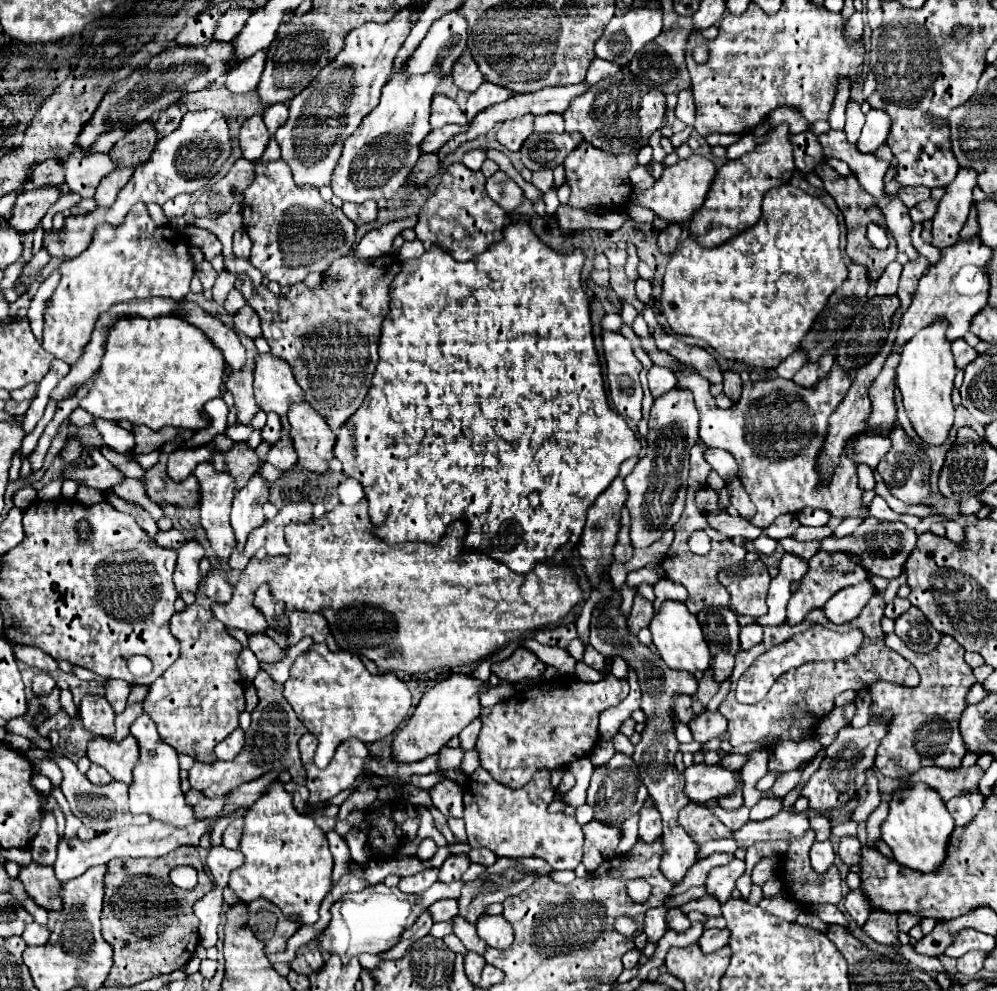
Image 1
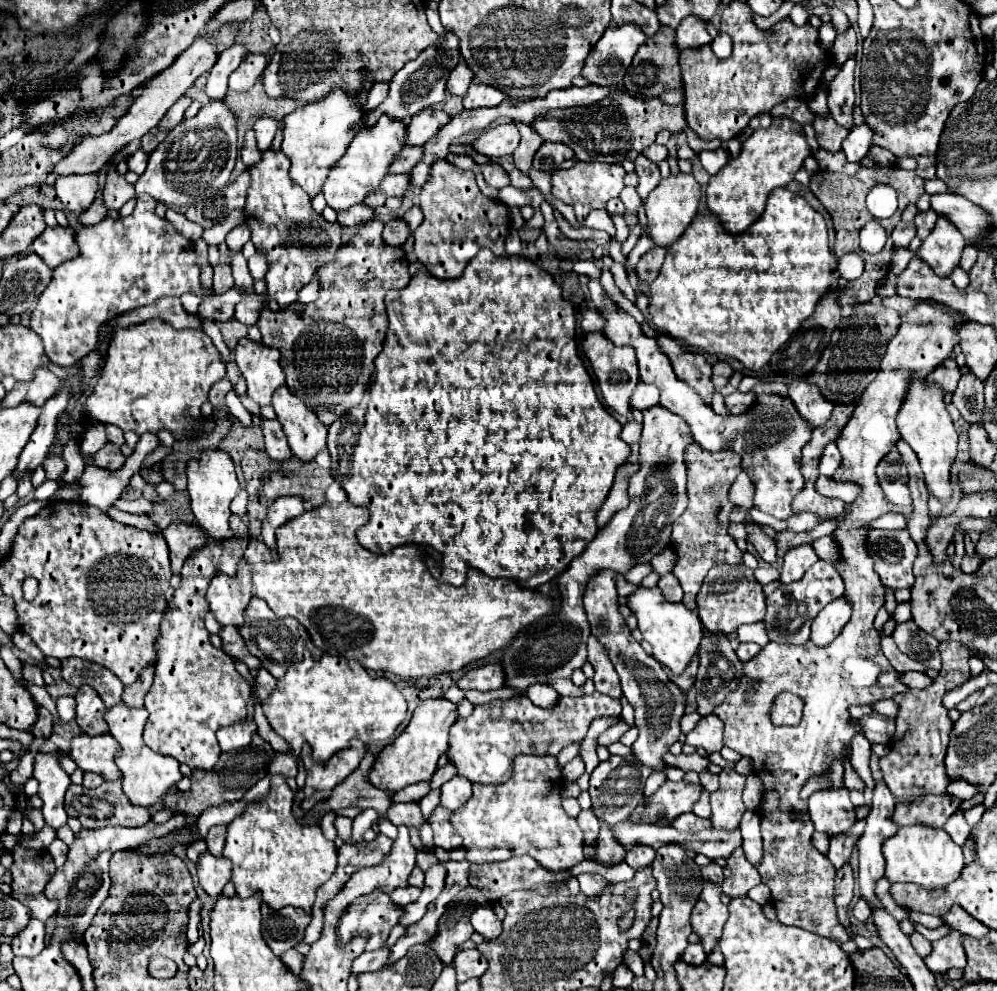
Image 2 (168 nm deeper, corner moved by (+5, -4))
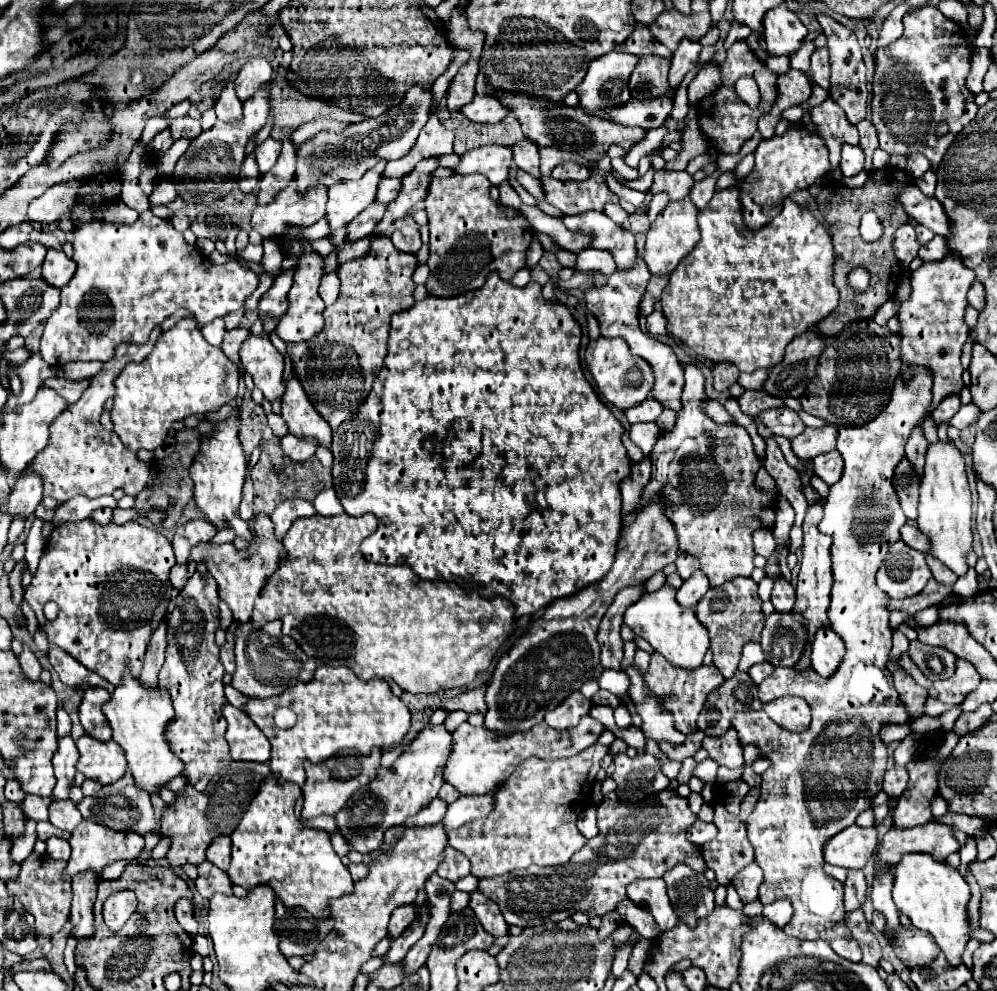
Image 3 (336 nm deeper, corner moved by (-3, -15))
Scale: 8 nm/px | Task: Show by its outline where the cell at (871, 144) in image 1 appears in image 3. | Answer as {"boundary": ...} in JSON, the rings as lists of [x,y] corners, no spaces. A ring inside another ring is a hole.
{"boundary":[[[852,144],[842,146],[840,170],[842,170],[844,176],[856,176],[858,172],[864,170],[864,150],[862,150],[862,146],[852,146]]]}

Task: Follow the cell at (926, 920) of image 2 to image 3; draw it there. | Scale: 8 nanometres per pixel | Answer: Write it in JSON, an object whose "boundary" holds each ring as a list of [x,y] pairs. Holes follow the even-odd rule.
{"boundary":[[[914,852],[904,854],[900,864],[896,864],[894,870],[894,902],[902,914],[906,914],[912,924],[924,932],[930,932],[940,946],[940,950],[946,954],[948,962],[952,966],[962,962],[962,952],[968,942],[968,916],[966,916],[966,902],[970,898],[970,888],[960,874],[958,868],[952,868],[950,864],[936,860],[930,854]]]}

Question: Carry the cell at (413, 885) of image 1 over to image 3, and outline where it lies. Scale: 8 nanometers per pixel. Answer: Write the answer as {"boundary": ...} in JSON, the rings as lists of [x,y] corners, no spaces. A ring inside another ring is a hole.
{"boundary":[[[406,904],[402,908],[396,908],[392,912],[392,918],[390,918],[390,924],[388,924],[388,934],[392,938],[398,938],[416,918],[416,906],[414,904]]]}

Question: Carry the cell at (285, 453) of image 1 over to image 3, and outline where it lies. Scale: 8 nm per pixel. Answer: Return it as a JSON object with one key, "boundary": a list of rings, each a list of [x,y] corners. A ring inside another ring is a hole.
{"boundary":[[[284,436],[280,438],[280,448],[284,452],[284,456],[288,456],[294,462],[304,462],[310,456],[314,456],[316,448],[312,448],[312,444],[308,444],[308,440],[294,440],[294,436]]]}

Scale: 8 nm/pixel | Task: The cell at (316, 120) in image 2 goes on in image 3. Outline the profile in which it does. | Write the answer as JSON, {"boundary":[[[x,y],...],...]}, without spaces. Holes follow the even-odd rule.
{"boundary":[[[292,182],[292,186],[284,188],[284,192],[280,192],[272,204],[266,208],[254,208],[252,228],[264,238],[276,238],[284,234],[284,224],[310,226],[324,216],[326,200],[328,188],[324,188],[324,184],[298,192],[296,182]]]}

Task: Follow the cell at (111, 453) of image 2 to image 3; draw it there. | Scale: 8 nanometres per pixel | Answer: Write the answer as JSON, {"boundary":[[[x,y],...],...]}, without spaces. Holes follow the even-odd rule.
{"boundary":[[[160,326],[152,330],[152,336],[146,344],[124,342],[116,348],[114,358],[102,364],[102,370],[92,378],[90,386],[84,390],[82,398],[68,406],[54,422],[50,432],[50,442],[40,456],[32,462],[30,470],[38,472],[44,478],[44,496],[52,496],[58,502],[66,502],[78,494],[88,498],[98,498],[104,494],[112,494],[116,488],[122,488],[130,496],[138,496],[150,476],[148,464],[140,462],[134,452],[124,448],[115,432],[106,432],[100,426],[102,406],[108,398],[114,396],[114,380],[124,368],[126,362],[138,362],[148,356],[154,344],[154,336],[160,334]]]}

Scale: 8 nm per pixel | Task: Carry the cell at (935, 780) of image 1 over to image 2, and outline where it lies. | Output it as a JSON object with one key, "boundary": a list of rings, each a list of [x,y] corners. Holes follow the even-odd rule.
{"boundary":[[[946,793],[942,795],[922,795],[914,803],[898,801],[892,821],[898,827],[904,825],[928,825],[932,829],[944,829],[944,823],[948,817],[960,807],[962,799],[950,797]]]}

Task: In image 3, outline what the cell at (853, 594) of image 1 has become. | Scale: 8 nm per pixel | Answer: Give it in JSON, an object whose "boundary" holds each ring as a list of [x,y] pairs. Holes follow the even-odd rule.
{"boundary":[[[818,628],[810,658],[820,676],[830,676],[844,658],[844,642],[832,628]]]}

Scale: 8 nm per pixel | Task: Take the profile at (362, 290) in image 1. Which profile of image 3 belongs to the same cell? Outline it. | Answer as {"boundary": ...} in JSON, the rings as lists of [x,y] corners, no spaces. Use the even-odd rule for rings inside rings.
{"boundary":[[[384,234],[376,236],[370,244],[370,252],[362,260],[350,260],[338,266],[340,296],[324,310],[324,328],[306,342],[286,344],[294,376],[332,430],[346,418],[352,418],[368,398],[388,354],[390,318],[414,304],[412,292],[416,284],[412,274],[416,266],[414,254],[396,250],[392,240]]]}

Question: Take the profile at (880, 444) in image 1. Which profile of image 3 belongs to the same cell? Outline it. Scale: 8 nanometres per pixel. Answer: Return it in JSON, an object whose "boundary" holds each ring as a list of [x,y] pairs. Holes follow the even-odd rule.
{"boundary":[[[832,450],[832,452],[826,452],[826,454],[820,454],[814,458],[814,472],[816,476],[820,476],[826,484],[836,484],[842,476],[842,456],[840,452]]]}

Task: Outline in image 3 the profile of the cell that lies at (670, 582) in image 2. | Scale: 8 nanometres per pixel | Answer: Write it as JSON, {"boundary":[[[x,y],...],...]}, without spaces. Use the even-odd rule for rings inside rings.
{"boundary":[[[698,570],[696,574],[690,576],[690,580],[686,580],[686,582],[678,588],[678,592],[676,592],[676,602],[678,602],[680,606],[694,608],[694,606],[698,604],[698,600],[706,594],[708,588],[710,588],[710,586],[708,586],[708,578],[704,576],[704,572]]]}

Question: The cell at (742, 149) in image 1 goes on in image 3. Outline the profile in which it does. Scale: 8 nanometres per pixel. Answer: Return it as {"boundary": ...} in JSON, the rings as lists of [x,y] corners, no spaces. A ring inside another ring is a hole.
{"boundary":[[[736,186],[716,190],[710,204],[698,214],[700,242],[670,274],[660,302],[670,336],[682,340],[698,356],[736,364],[740,372],[754,372],[776,366],[790,340],[828,316],[838,306],[838,288],[832,284],[832,238],[808,208],[786,198],[782,212],[758,232],[746,230],[742,220]]]}

